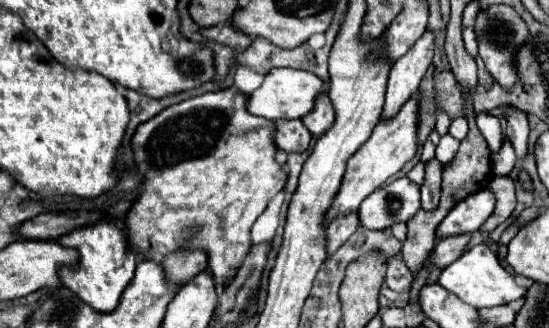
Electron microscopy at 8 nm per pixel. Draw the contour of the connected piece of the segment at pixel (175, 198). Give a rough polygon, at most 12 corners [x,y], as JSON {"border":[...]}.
{"border":[[236,86],[132,138],[140,256],[188,244],[226,288],[286,184]]}

